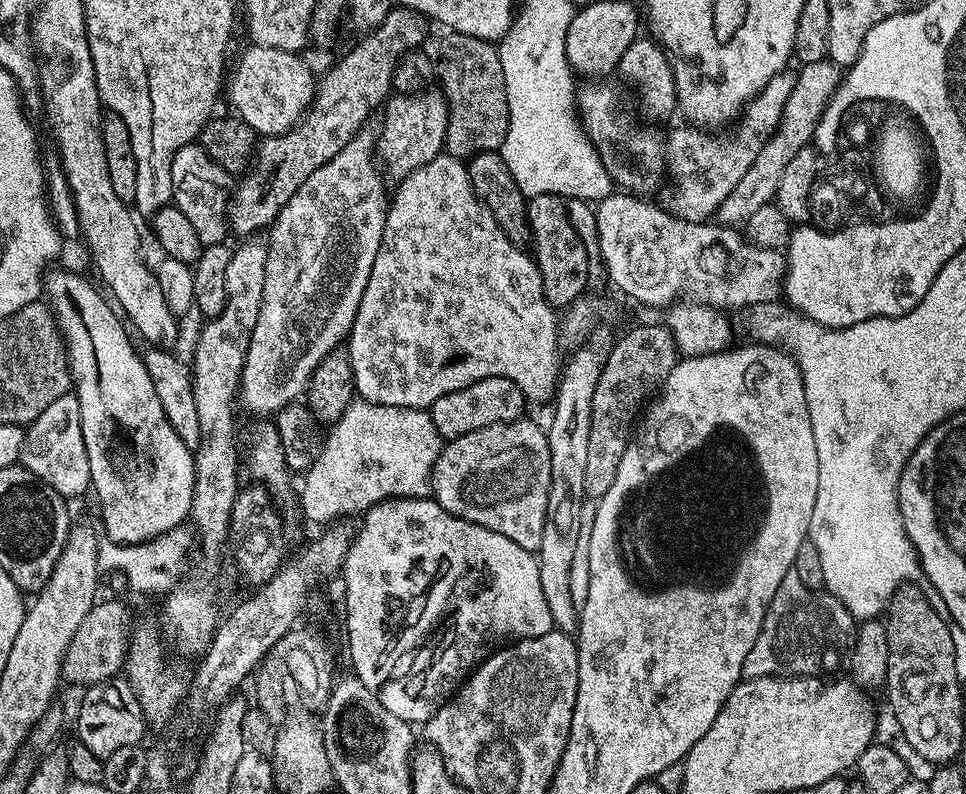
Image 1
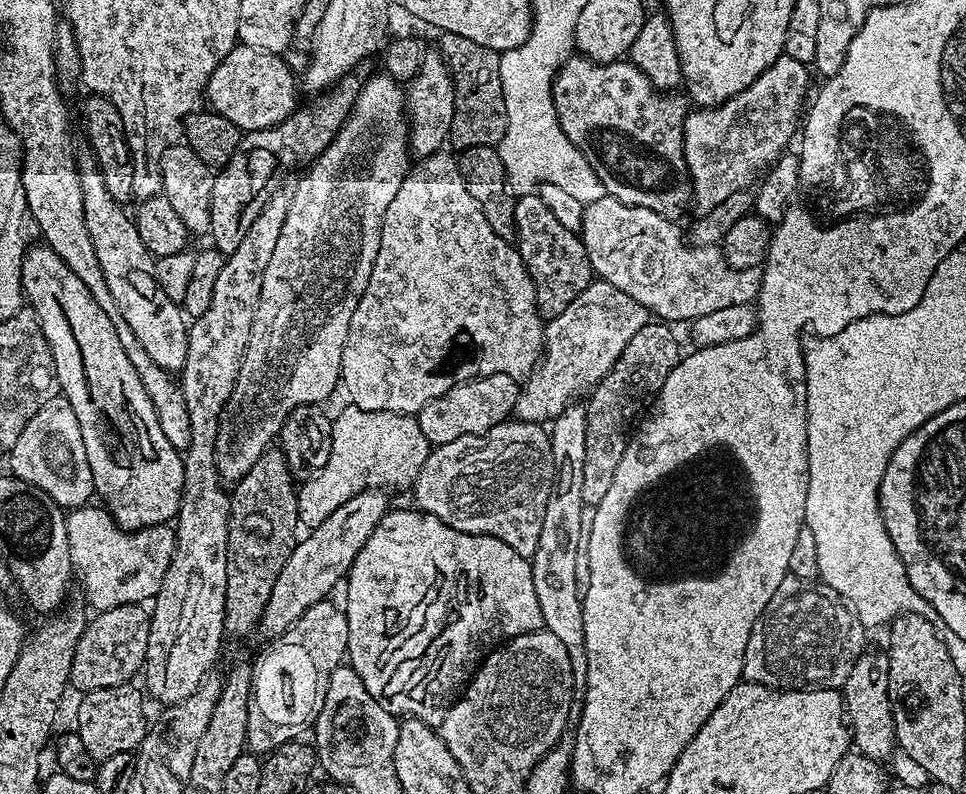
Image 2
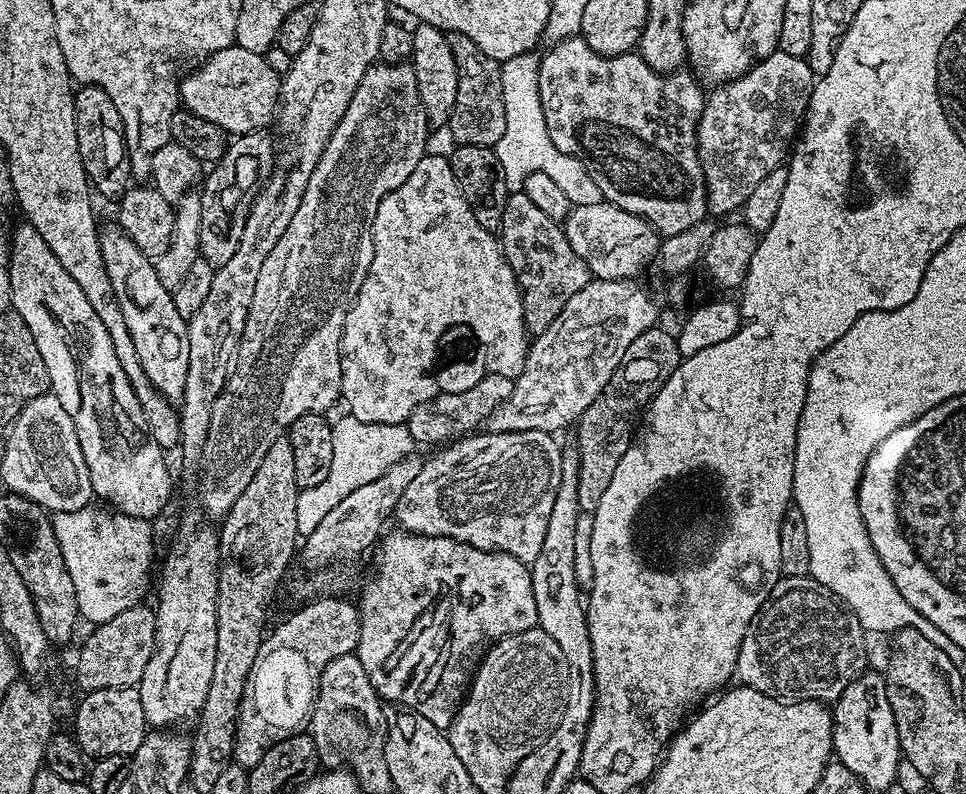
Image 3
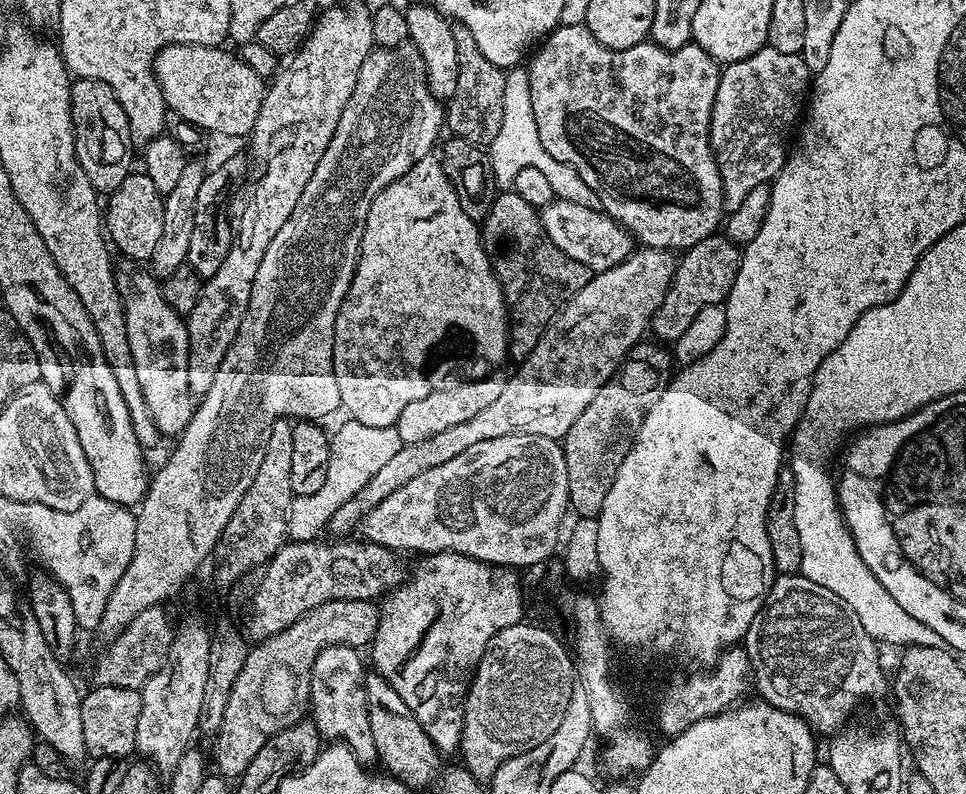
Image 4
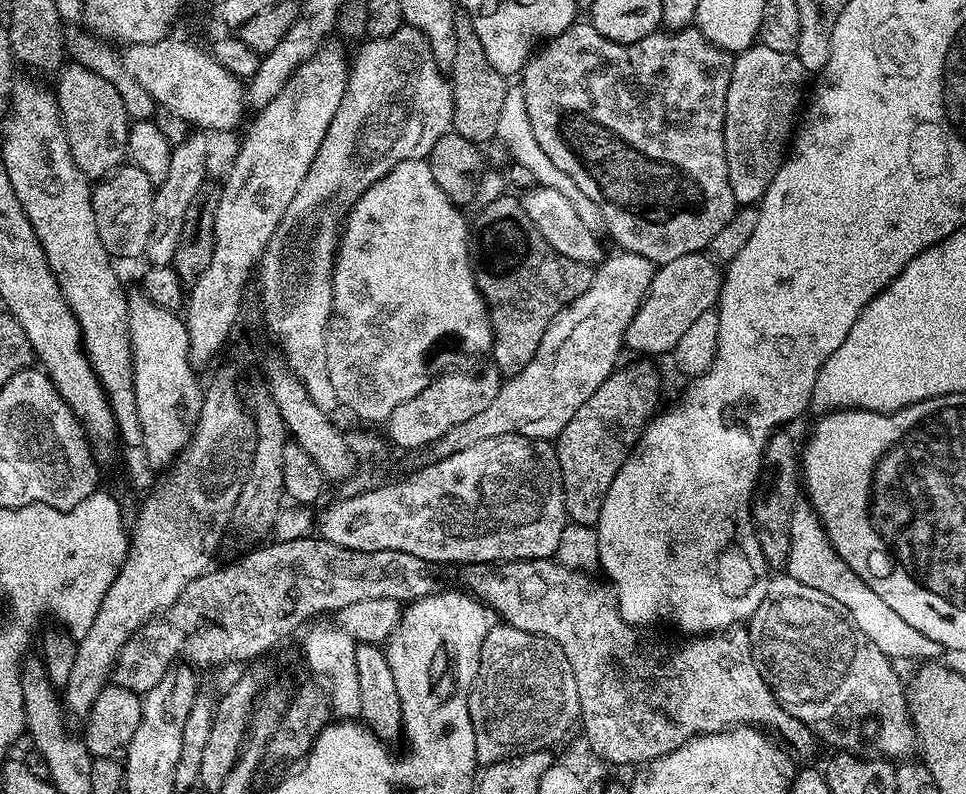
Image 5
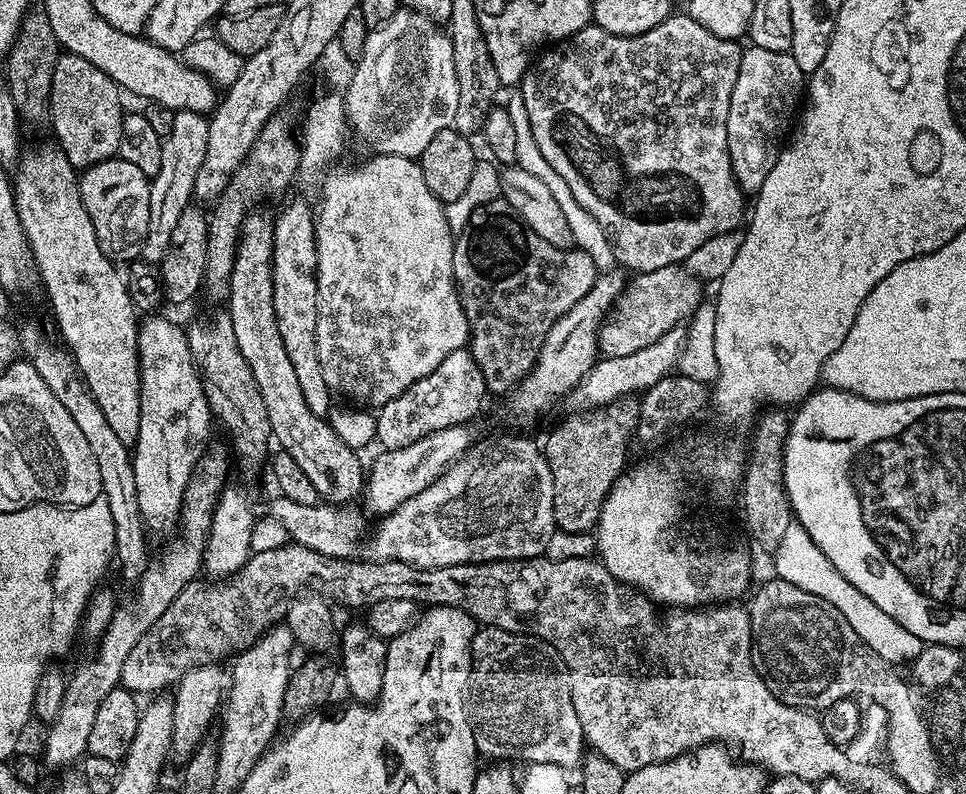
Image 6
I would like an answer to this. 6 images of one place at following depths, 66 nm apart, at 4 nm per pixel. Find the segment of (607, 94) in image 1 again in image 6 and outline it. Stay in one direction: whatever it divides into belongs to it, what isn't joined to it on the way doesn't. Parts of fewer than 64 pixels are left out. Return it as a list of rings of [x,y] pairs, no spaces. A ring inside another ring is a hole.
[[[673,14],[658,26],[646,30],[637,36],[619,36],[602,30],[594,22],[578,30],[568,39],[559,41],[535,57],[523,80],[518,85],[518,95],[524,100],[526,118],[530,118],[530,130],[542,158],[546,158],[549,168],[562,174],[570,194],[590,214],[594,214],[612,242],[617,265],[629,268],[629,273],[653,272],[662,266],[680,264],[694,254],[698,246],[720,232],[739,229],[746,220],[745,193],[739,188],[731,170],[730,150],[727,146],[727,114],[730,111],[730,98],[734,91],[735,79],[738,78],[739,62],[742,48],[735,40],[718,38],[706,26],[702,26],[687,14]]]

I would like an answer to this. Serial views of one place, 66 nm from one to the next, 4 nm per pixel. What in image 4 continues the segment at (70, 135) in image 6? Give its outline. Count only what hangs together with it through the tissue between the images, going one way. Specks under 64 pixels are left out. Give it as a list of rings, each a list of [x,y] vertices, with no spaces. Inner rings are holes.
[[[79,78],[73,79],[72,82],[70,110],[72,132],[76,135],[78,162],[82,170],[86,170],[86,178],[90,178],[97,193],[111,194],[115,188],[122,186],[122,182],[134,168],[131,152],[133,149],[125,136],[128,130],[126,110],[122,110],[118,98],[114,98],[114,90],[110,90],[106,82]]]

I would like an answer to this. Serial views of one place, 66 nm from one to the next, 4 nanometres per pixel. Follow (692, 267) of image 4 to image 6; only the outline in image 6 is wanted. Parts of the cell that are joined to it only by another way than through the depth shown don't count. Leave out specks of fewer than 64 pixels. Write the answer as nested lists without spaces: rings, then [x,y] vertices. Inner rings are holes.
[[[671,264],[670,266],[662,266],[653,272],[641,272],[631,277],[632,285],[625,287],[620,296],[617,297],[615,305],[606,317],[606,323],[601,327],[601,341],[608,340],[628,340],[627,347],[629,349],[642,348],[650,346],[656,340],[662,338],[667,332],[675,329],[677,325],[687,321],[691,317],[697,307],[705,299],[705,285],[699,276],[693,276],[691,272],[680,264]]]

